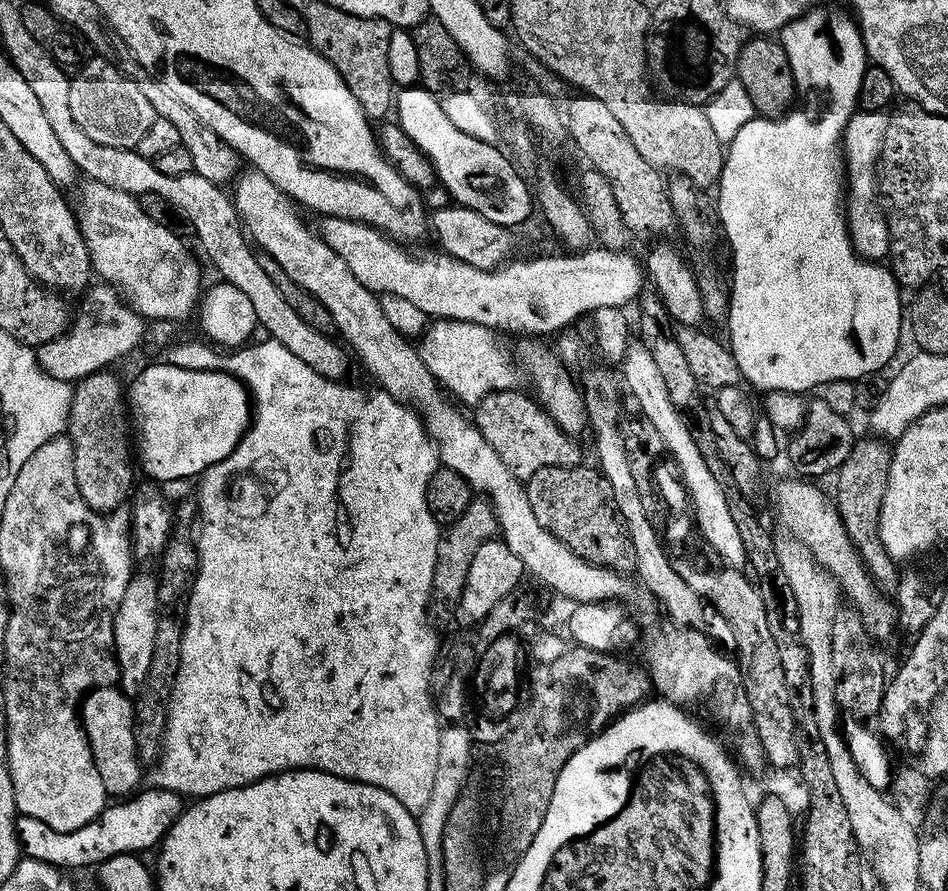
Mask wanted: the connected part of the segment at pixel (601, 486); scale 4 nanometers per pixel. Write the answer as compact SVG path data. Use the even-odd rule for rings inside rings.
M546 466L538 474L527 477L526 487L530 508L538 522L554 538L558 538L576 556L600 568L628 574L635 569L634 543L628 537L627 526L619 514L613 487L599 467Z

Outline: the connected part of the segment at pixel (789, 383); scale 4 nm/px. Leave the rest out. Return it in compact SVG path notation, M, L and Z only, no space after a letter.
M816 6L805 12L803 16L800 16L798 19L792 20L791 23L787 24L787 26L779 33L778 40L783 44L785 52L789 56L790 68L793 70L793 80L796 83L796 95L799 97L800 101L795 105L795 107L776 119L753 118L750 122L746 122L746 126L742 126L742 130L738 130L738 134L734 134L731 144L727 145L726 148L724 169L720 175L720 182L718 185L718 191L720 191L718 224L722 229L723 239L725 236L725 238L728 239L729 246L732 247L732 266L734 268L732 276L730 275L730 303L728 306L728 319L726 321L726 327L728 327L726 343L728 347L731 348L734 358L738 362L741 377L743 377L745 381L749 380L754 387L761 388L761 393L765 394L772 391L788 391L808 394L810 393L809 391L811 388L817 387L817 389L819 389L821 386L825 386L830 383L831 380L848 379L857 381L861 378L871 377L873 375L871 372L876 372L879 368L884 368L891 362L892 355L896 352L896 343L900 340L900 293L902 293L902 288L892 275L890 267L885 266L883 263L866 260L856 255L856 250L852 247L852 237L848 231L848 221L845 217L846 179L845 163L842 155L842 141L844 139L844 131L847 128L847 123L850 122L853 112L857 111L858 108L860 87L862 86L862 78L864 77L864 69L866 67L864 39L860 37L860 26L856 23L855 19L849 15L849 13L847 16L844 12L831 12L828 8L819 8L819 6Z

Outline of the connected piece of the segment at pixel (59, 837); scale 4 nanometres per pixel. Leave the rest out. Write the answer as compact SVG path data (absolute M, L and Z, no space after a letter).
M146 788L109 803L95 818L86 822L86 826L78 826L78 830L59 832L46 826L46 822L41 822L39 818L23 817L18 828L23 855L29 860L41 860L55 868L69 870L88 868L91 864L91 868L99 866L115 855L144 854L147 848L155 849L170 826L174 826L176 819L184 813L186 800L183 795L166 788Z

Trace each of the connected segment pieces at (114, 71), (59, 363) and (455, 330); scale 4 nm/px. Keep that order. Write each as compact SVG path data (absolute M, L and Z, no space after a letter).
M94 56L81 70L80 74L71 79L70 88L70 114L74 122L82 127L89 135L90 140L102 146L112 146L114 149L136 148L146 131L150 130L156 121L157 115L154 106L142 95L136 83L125 76L107 57Z
M107 282L93 283L86 295L88 298L82 316L71 321L68 331L36 348L36 357L42 370L59 380L79 382L90 374L105 371L138 347L144 337L145 317L125 302L113 285Z
M438 318L419 337L416 349L437 383L461 405L468 404L472 408L488 393L515 389L519 385L518 366L497 337L493 329L478 323Z

